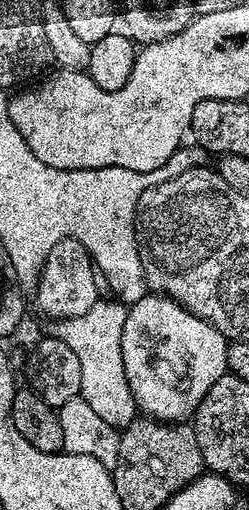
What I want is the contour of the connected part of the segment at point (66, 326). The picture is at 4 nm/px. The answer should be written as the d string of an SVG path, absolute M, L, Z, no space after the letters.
M74 316L69 320L55 321L54 335L56 339L66 342L74 355L78 357L78 367L82 370L80 396L110 426L122 430L132 420L137 419L138 409L134 402L134 394L130 394L130 386L126 382L126 370L122 366L122 340L112 340L112 336L122 336L122 328L116 332L96 332L96 324L92 324L96 316Z

